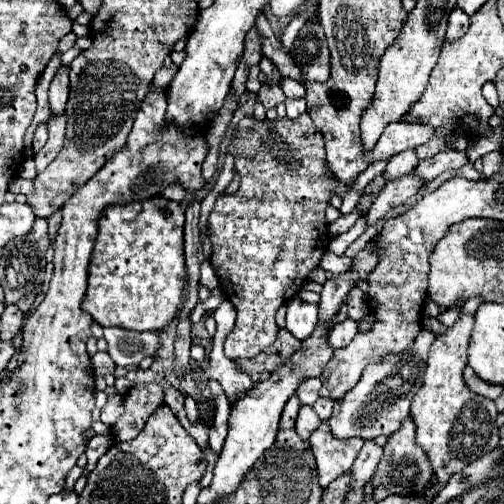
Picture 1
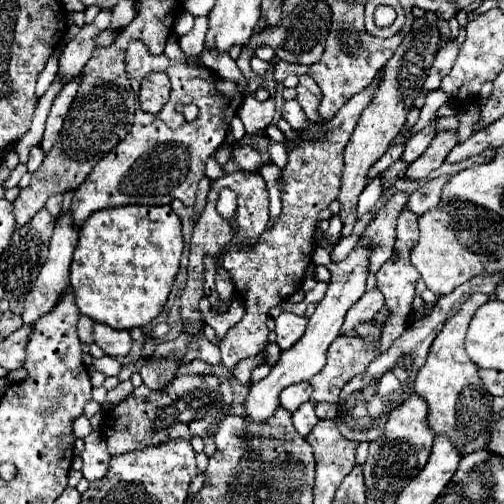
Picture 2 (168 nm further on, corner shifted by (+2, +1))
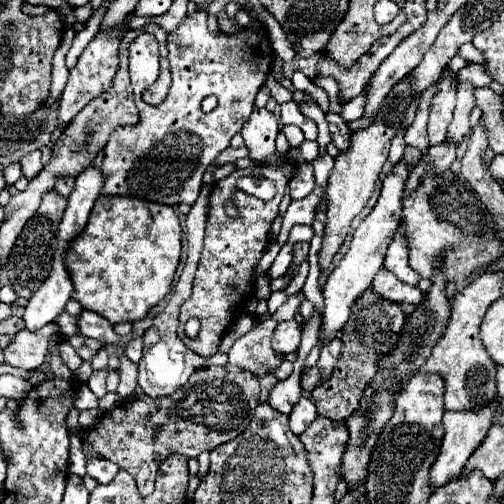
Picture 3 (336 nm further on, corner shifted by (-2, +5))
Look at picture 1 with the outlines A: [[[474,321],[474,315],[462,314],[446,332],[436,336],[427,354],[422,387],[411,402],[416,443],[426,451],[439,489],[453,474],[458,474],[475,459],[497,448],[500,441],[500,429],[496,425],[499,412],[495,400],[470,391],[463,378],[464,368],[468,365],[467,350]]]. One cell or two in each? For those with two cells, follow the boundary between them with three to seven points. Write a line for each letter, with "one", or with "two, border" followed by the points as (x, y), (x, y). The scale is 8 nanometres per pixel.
A: one

